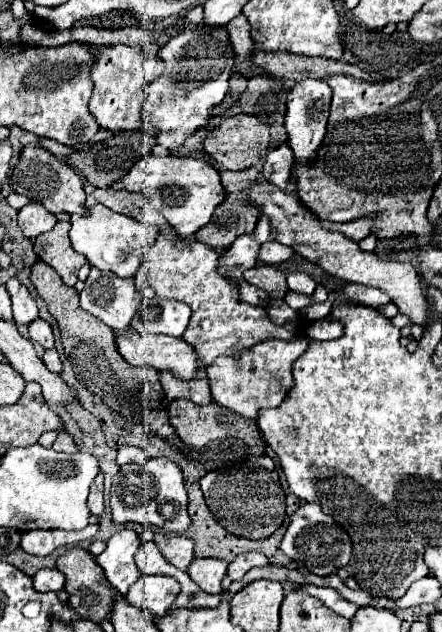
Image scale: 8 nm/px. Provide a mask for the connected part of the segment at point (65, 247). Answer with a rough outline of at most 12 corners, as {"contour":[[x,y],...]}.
{"contour":[[70,222],[34,238],[34,252],[66,286],[78,282],[86,258],[72,248]]}

